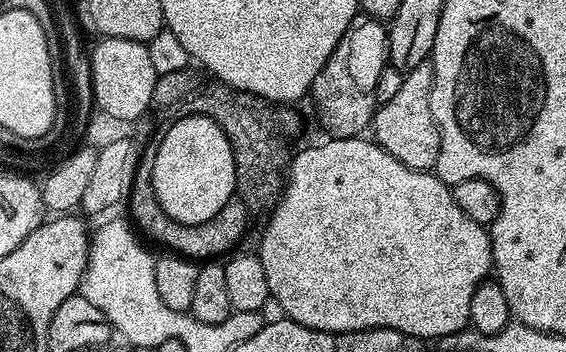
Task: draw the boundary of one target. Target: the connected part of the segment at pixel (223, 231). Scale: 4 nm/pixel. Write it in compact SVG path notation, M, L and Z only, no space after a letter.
M152 148L140 150L135 179L127 198L127 206L129 205L127 217L135 226L136 232L146 242L154 241L155 244L165 248L162 250L178 257L188 257L190 261L198 263L205 263L210 259L221 259L232 254L240 246L237 244L240 243L241 236L244 235L245 228L248 227L249 220L251 220L249 208L240 199L234 199L227 202L211 219L207 219L207 223L184 225L178 221L163 219L161 210L157 208L153 190L153 155Z

